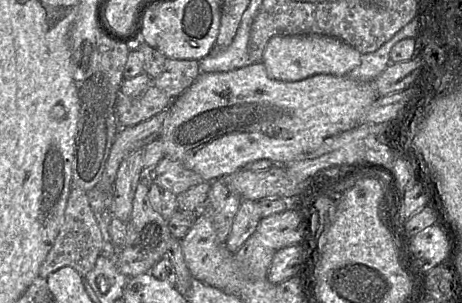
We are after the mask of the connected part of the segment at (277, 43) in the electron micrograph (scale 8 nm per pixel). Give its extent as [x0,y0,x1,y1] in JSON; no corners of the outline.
[262,34,361,82]

